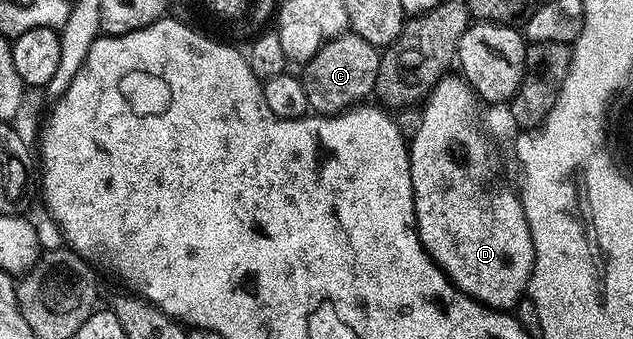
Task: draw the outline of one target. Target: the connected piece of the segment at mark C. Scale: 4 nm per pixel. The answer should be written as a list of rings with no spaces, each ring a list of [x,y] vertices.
[[[351,31],[327,41],[302,69],[309,110],[316,115],[335,117],[367,102],[376,88],[380,55],[381,50],[377,46],[366,43],[366,39]]]

